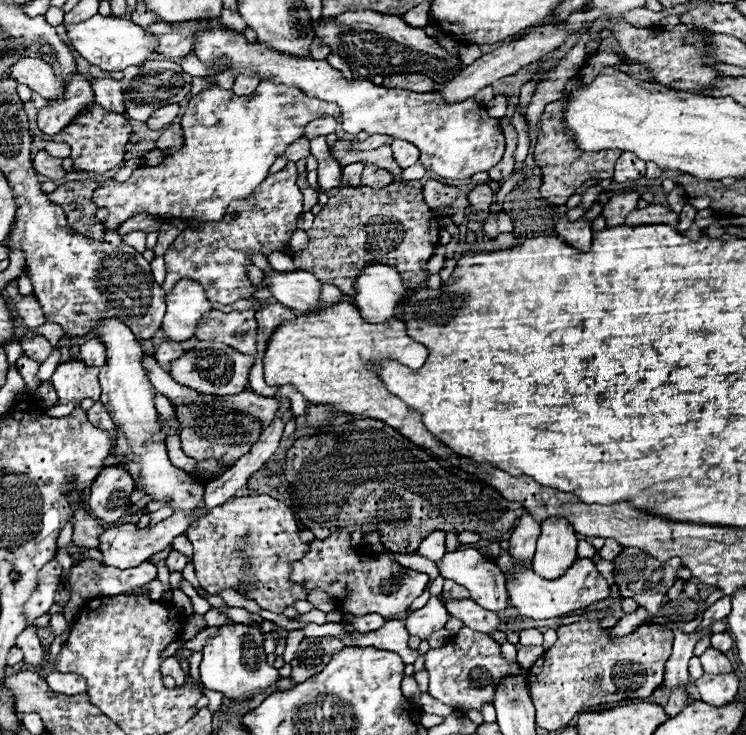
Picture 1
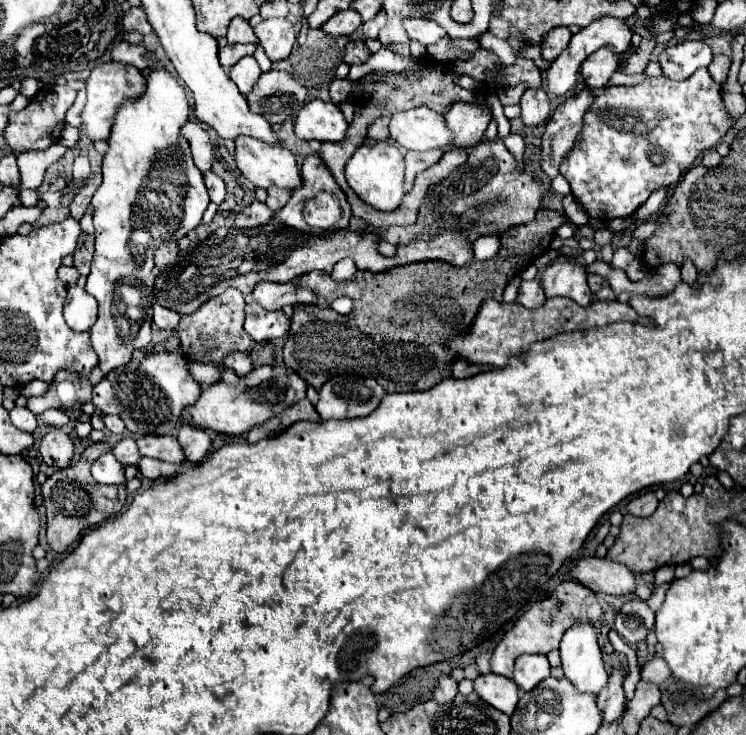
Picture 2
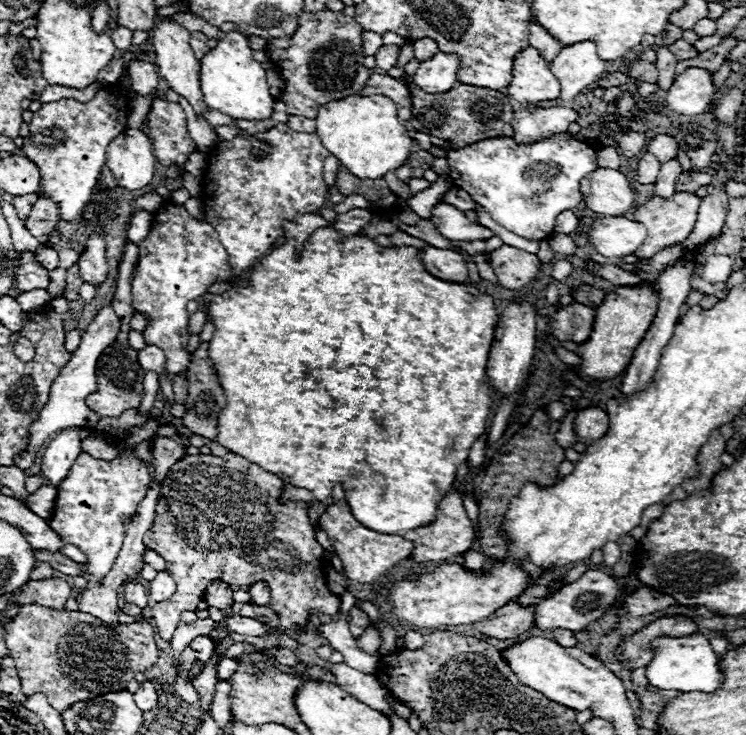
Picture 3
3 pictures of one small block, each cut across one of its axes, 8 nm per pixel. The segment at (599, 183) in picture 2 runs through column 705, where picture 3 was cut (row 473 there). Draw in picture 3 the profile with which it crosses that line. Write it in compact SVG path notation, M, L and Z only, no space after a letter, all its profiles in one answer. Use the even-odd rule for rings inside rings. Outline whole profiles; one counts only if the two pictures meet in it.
M126 448L114 460L98 460L86 452L80 452L78 460L72 464L70 476L58 488L54 514L48 520L50 528L62 536L64 542L78 546L88 554L88 564L84 564L84 572L104 578L114 566L118 552L124 540L124 516L132 516L146 496L152 474L150 464L140 460L134 454L134 448Z

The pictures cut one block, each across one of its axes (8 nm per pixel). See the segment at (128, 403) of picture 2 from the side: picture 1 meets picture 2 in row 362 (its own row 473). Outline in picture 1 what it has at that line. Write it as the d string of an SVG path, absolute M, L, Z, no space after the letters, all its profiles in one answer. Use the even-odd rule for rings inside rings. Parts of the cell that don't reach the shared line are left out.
M104 320L96 330L96 336L102 338L106 344L108 360L100 368L100 384L102 384L102 404L106 406L108 414L112 416L116 430L114 430L114 450L112 454L122 456L120 464L136 462L140 466L138 476L134 476L136 490L142 490L152 500L168 500L166 506L170 506L174 512L192 514L198 508L204 508L204 484L200 480L194 480L184 470L176 468L166 450L164 440L154 440L154 436L162 430L158 422L158 412L154 406L156 390L152 388L152 382L148 378L148 372L142 364L142 346L136 342L132 330L118 322L118 320Z

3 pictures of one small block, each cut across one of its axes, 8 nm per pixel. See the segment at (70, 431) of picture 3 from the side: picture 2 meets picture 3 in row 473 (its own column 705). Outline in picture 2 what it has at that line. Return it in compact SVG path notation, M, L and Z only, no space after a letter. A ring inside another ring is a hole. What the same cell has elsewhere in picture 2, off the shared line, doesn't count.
M684 40L674 46L668 46L658 62L664 70L664 76L672 80L686 80L700 68L708 68L712 62L712 48L704 40Z

